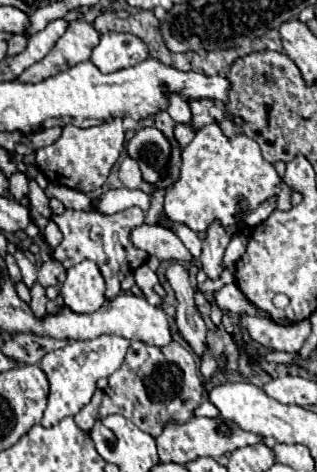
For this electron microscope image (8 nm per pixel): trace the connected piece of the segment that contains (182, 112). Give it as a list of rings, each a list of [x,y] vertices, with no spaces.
[[[167,93],[167,113],[177,121],[177,123],[189,123],[191,121],[191,109],[185,99],[181,99],[177,93]]]

